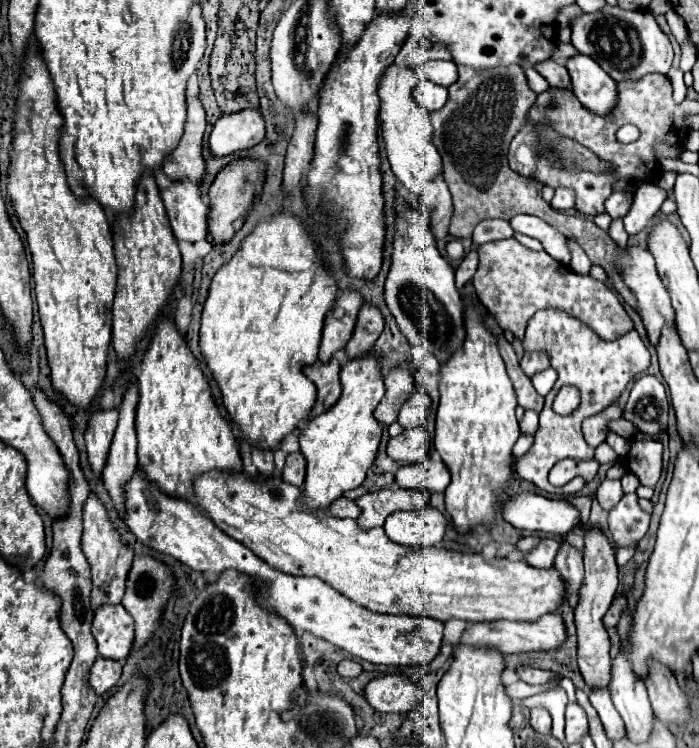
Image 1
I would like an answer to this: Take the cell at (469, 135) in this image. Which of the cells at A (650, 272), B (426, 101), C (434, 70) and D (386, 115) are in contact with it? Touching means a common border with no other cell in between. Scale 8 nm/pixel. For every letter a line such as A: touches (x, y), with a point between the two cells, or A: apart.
A: touches (624, 281)
B: touches (443, 104)
C: touches (458, 76)
D: touches (434, 143)

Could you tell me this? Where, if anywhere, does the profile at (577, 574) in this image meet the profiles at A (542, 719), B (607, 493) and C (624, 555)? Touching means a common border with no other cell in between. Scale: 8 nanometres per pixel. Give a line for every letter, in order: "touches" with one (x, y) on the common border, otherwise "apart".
A: apart
B: apart
C: apart

